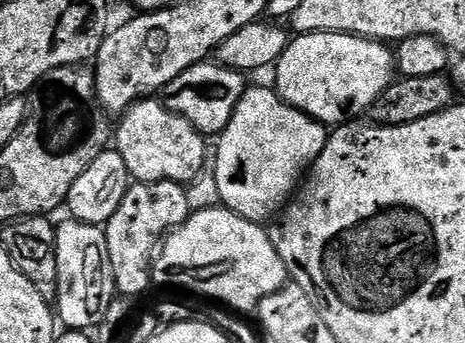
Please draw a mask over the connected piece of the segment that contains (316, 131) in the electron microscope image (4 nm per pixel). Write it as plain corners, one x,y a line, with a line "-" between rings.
262,85
255,89
254,86
247,88
240,103
236,103
236,111
232,111
228,127
217,138
218,154
212,157
212,172
221,204
233,213
239,213
244,219
259,223
266,223
270,216
273,218
281,214
287,202
295,196
304,174
314,164
320,151
324,151
327,136
327,126
289,105
277,88
265,89

